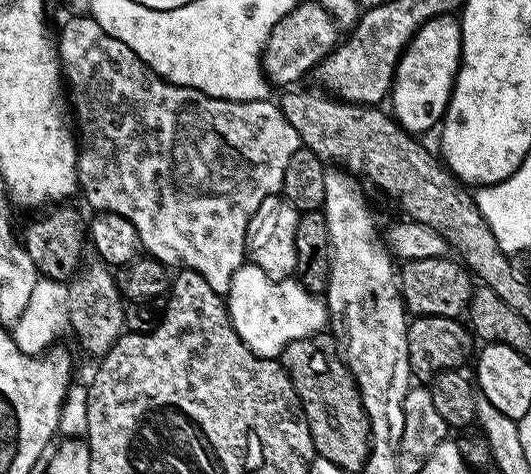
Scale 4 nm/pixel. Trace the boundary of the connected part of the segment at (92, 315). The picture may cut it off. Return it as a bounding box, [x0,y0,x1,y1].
[67,259,125,359]

